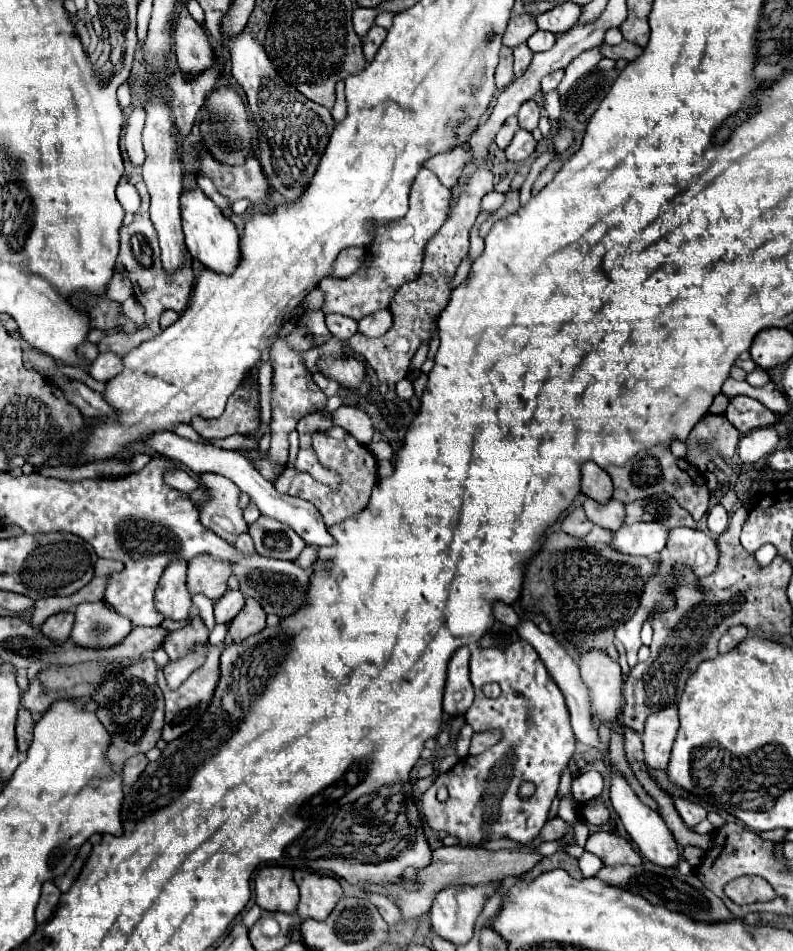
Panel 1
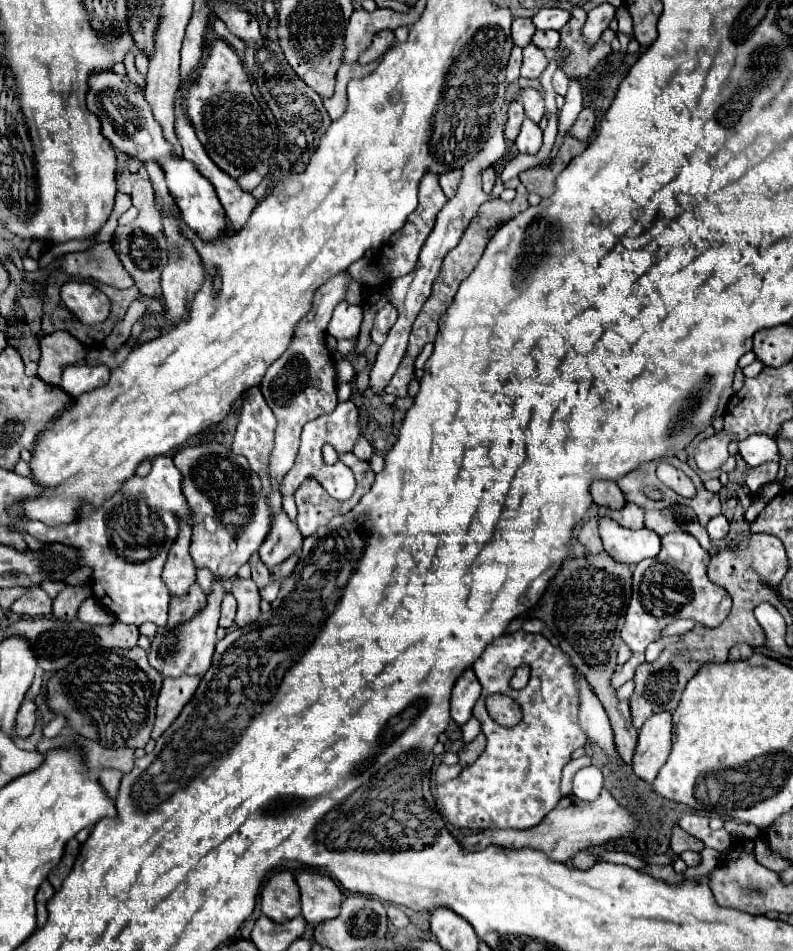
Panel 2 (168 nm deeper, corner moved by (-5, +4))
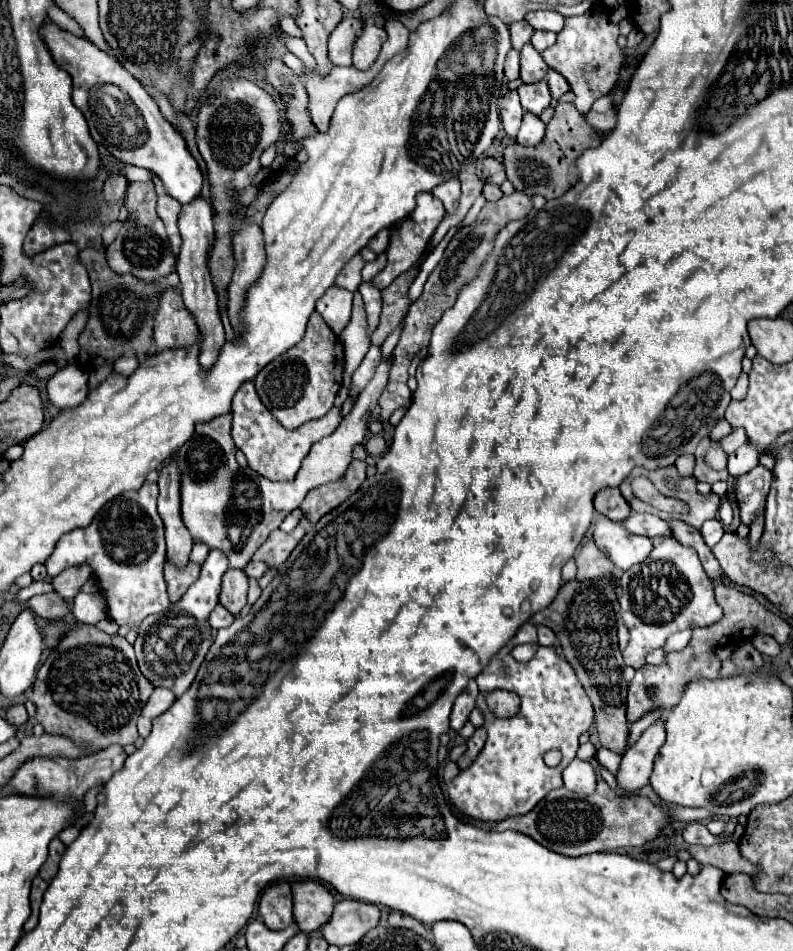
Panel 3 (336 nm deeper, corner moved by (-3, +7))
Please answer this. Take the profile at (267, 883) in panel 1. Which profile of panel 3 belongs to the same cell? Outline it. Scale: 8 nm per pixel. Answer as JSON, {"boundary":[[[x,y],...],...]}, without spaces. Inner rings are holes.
{"boundary":[[[288,882],[268,886],[260,898],[258,914],[270,930],[284,930],[294,922],[292,918],[292,892]]]}

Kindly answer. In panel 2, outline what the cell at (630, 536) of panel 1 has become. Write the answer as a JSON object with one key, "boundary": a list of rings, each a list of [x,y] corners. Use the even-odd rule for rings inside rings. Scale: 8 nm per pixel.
{"boundary":[[[598,517],[598,523],[604,551],[620,563],[636,565],[660,551],[660,535],[652,529],[626,529],[608,517]]]}

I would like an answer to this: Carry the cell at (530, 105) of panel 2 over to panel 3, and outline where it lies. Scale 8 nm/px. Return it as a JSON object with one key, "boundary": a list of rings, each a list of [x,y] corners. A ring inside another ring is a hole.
{"boundary":[[[546,80],[542,82],[536,82],[536,84],[522,84],[518,88],[518,94],[520,94],[520,104],[524,110],[540,116],[544,108],[550,106],[550,90],[548,90],[548,84]]]}

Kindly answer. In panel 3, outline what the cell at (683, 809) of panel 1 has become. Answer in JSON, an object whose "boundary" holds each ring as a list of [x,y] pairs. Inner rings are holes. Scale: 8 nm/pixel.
{"boundary":[[[692,822],[684,828],[684,840],[688,844],[702,844],[702,846],[712,846],[718,842],[716,836],[708,832],[708,828],[702,822]]]}

